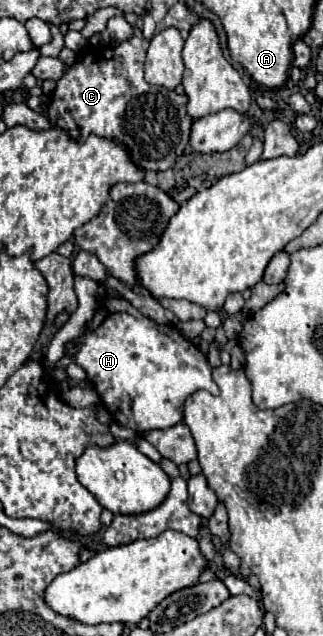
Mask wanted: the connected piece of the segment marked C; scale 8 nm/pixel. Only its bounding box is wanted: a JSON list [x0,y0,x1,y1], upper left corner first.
[48,25,192,171]

